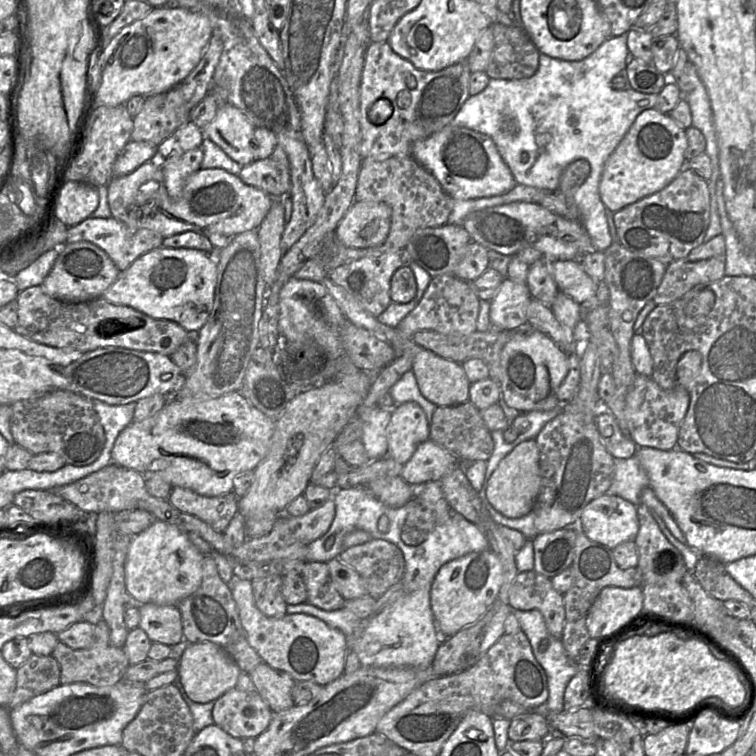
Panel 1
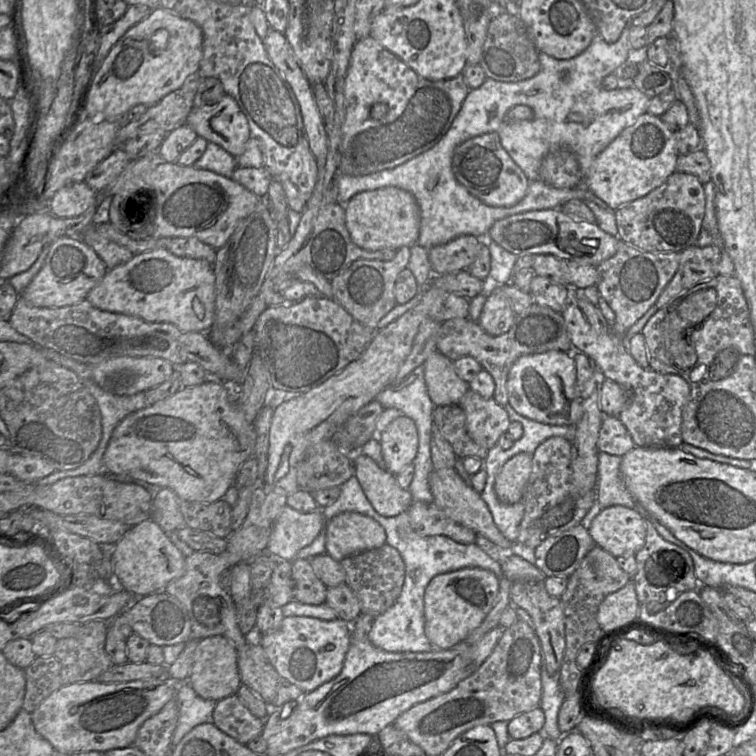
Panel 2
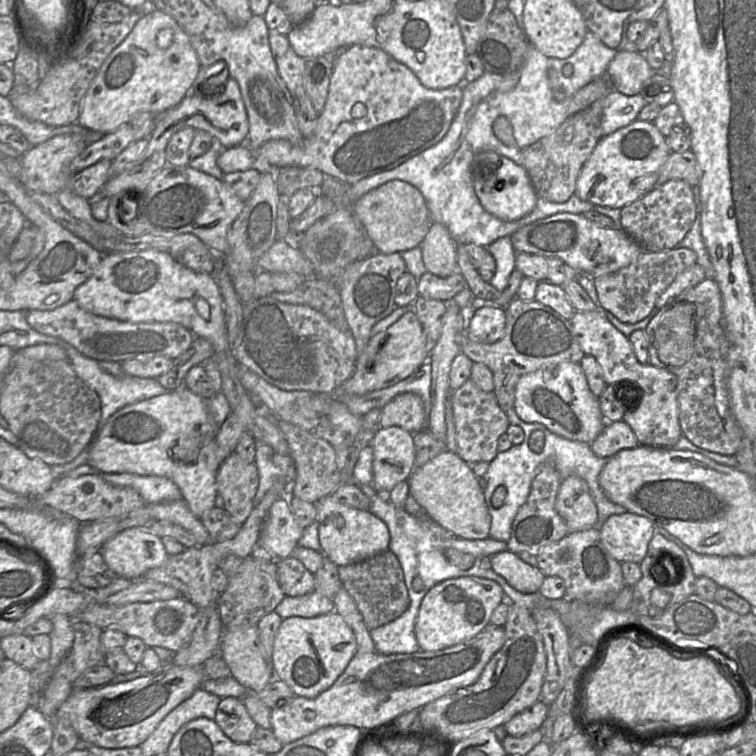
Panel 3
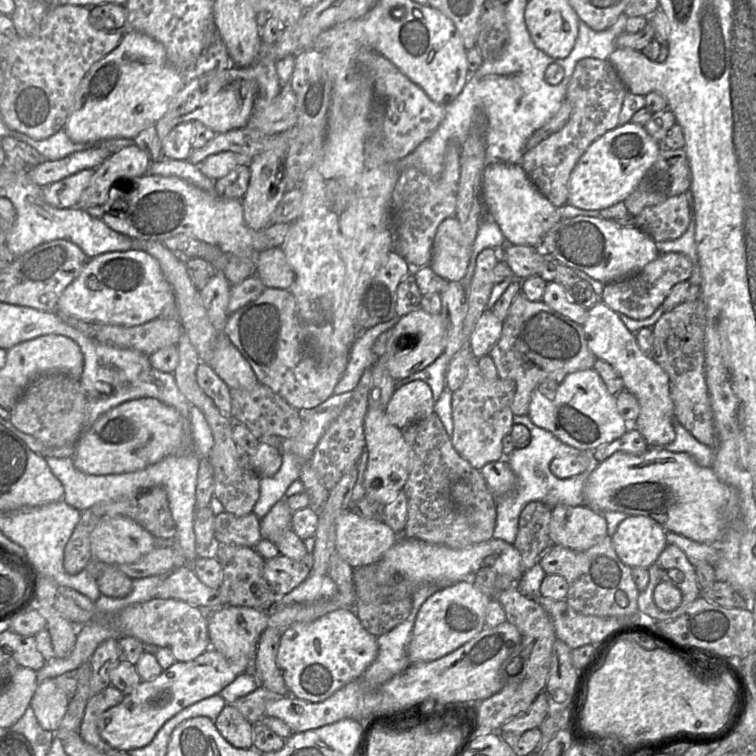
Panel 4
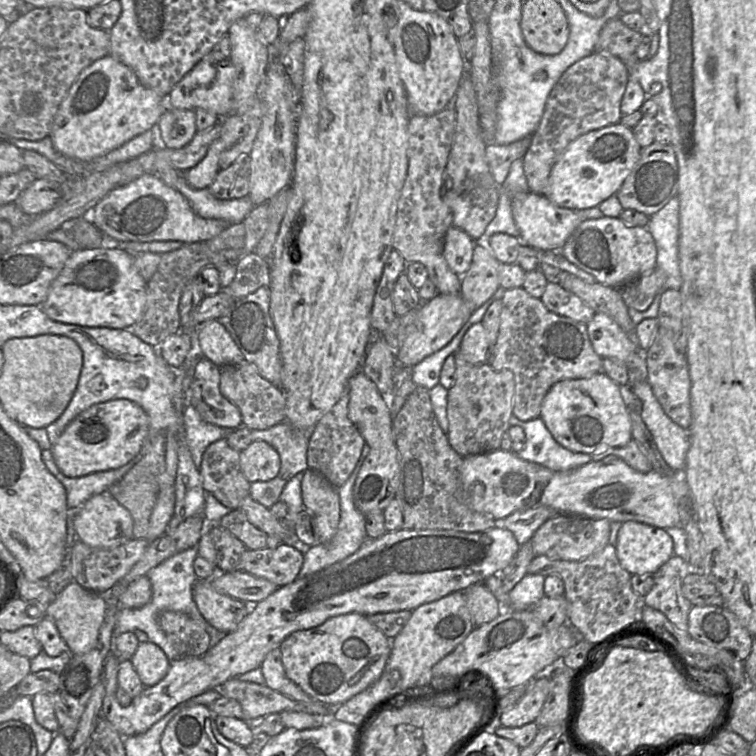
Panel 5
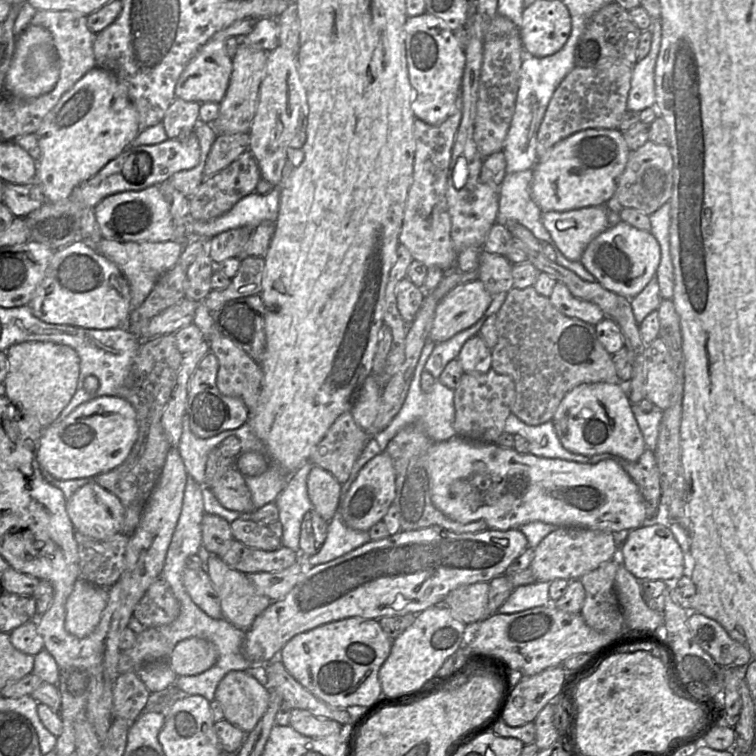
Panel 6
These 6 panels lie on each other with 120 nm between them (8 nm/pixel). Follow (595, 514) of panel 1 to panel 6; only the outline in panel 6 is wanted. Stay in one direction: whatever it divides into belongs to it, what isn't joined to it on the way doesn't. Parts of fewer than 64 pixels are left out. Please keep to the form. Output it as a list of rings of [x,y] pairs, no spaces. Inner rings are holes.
[[[645,523],[625,534],[619,560],[638,580],[663,580],[674,583],[684,576],[684,553],[668,523]]]

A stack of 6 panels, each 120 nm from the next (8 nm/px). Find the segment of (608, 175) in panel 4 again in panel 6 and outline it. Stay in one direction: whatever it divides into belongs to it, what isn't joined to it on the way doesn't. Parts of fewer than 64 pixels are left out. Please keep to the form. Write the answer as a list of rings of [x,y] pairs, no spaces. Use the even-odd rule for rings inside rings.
[[[585,129],[555,144],[532,169],[531,197],[542,212],[605,205],[613,197],[630,150],[619,129]]]

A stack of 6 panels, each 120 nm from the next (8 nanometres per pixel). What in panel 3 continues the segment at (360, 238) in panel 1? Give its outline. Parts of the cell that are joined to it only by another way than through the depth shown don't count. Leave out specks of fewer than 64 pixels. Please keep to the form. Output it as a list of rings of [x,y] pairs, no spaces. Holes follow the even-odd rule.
[[[391,180],[362,195],[352,203],[351,210],[376,251],[385,254],[421,245],[432,223],[422,193],[415,186],[401,180]]]

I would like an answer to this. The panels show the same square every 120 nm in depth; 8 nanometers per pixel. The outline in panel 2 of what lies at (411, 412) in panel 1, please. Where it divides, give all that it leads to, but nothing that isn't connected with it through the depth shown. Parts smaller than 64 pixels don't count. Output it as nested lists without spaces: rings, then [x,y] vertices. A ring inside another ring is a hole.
[[[401,414],[378,437],[384,468],[397,475],[413,463],[418,450],[418,431],[414,421]]]

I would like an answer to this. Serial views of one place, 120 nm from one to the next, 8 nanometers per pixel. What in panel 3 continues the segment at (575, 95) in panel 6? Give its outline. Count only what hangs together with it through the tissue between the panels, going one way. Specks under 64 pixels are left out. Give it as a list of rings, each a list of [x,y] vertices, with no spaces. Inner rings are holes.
[[[603,98],[570,116],[554,132],[529,145],[523,152],[526,169],[538,197],[555,202],[566,202],[575,194],[576,183],[583,164],[603,137],[601,119]]]

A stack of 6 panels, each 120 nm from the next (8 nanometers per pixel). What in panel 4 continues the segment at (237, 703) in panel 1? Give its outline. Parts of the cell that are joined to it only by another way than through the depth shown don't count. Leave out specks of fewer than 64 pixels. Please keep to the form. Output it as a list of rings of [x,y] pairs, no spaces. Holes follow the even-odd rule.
[[[226,704],[214,724],[221,736],[232,746],[253,748],[253,726],[231,704]]]

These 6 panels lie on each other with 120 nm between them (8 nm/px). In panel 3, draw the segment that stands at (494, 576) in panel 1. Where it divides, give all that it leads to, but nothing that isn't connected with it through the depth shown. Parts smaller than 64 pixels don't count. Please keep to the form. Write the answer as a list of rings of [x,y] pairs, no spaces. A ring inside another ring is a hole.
[[[465,576],[465,577],[449,579],[449,580],[443,581],[443,582],[433,586],[427,592],[425,597],[423,598],[422,603],[420,605],[420,609],[418,611],[416,622],[415,622],[415,635],[416,635],[418,645],[420,647],[420,651],[433,652],[433,651],[443,650],[443,649],[455,646],[457,644],[460,644],[464,641],[467,641],[467,640],[473,638],[476,635],[478,635],[490,623],[490,618],[491,618],[492,613],[494,612],[494,610],[502,602],[507,602],[506,599],[507,598],[506,598],[506,596],[503,592],[503,589],[501,588],[501,586],[498,583],[496,583],[495,581],[492,581],[492,580],[489,580],[489,579],[486,579],[486,578],[479,578],[479,577],[474,577],[474,576]]]

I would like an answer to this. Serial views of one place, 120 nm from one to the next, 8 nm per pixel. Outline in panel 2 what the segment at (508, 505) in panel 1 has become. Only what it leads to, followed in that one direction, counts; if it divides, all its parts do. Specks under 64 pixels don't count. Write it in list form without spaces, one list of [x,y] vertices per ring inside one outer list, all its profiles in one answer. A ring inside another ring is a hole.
[[[519,453],[509,459],[498,472],[494,490],[502,504],[512,505],[523,500],[532,472],[532,458],[529,453]]]

